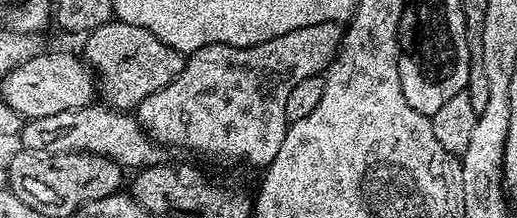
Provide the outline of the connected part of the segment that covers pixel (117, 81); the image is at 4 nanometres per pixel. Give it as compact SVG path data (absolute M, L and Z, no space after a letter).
M110 20L99 28L84 35L84 61L95 75L99 94L106 98L108 105L122 112L132 111L143 99L159 92L181 71L182 51L171 48L159 40L147 28L127 24L120 20Z

